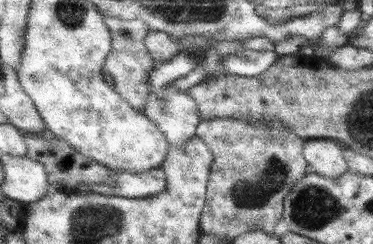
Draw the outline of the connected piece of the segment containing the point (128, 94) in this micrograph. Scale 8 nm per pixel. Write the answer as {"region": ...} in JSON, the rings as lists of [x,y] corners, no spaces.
{"region":[[[104,16],[103,22],[111,34],[111,52],[107,56],[104,67],[115,82],[115,89],[121,97],[125,98],[137,111],[142,112],[147,98],[155,96],[152,87],[147,83],[149,74],[154,68],[154,60],[147,52],[145,37],[150,27],[142,20],[125,20],[123,18]]]}

